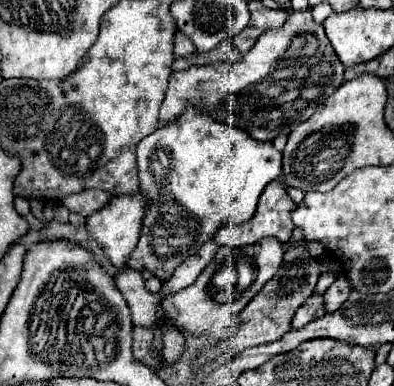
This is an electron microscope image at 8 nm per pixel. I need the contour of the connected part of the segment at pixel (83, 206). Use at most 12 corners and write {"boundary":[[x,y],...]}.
{"boundary":[[83,190],[63,198],[69,212],[91,216],[113,196],[105,190]]}

